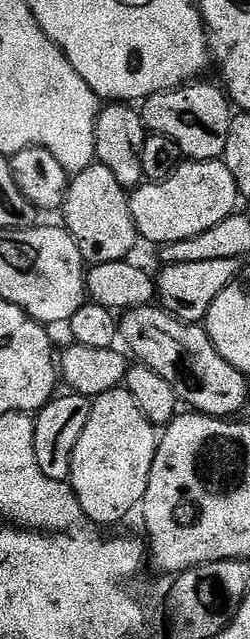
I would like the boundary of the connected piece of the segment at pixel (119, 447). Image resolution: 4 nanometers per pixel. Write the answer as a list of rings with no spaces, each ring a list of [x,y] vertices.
[[[124,387],[94,397],[92,403],[91,415],[87,415],[87,423],[83,426],[83,435],[79,435],[79,443],[75,443],[68,482],[79,499],[82,514],[88,520],[90,517],[97,525],[117,525],[136,505],[138,508],[145,500],[145,492],[151,479],[151,467],[157,454],[159,433],[149,422],[147,415],[139,411],[135,395],[131,395]]]

